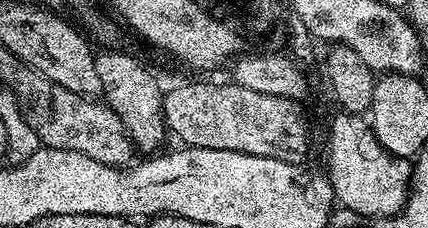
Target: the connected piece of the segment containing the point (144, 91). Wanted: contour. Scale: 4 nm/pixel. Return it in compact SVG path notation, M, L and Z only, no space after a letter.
M105 51L102 55L100 52L95 58L95 73L99 73L104 102L119 117L134 148L138 152L160 152L161 142L167 139L167 128L161 108L163 87L157 84L156 77L125 51Z

